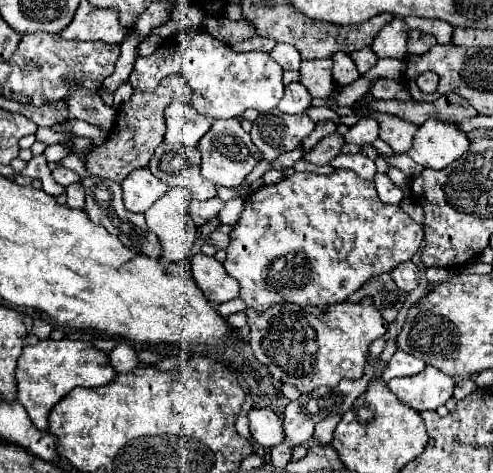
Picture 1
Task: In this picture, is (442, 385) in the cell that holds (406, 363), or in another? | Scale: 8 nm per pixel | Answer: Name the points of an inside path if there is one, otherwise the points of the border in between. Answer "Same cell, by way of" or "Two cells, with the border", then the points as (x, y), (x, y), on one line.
Two cells, with the border (387, 381), (393, 380), (397, 377), (415, 376), (416, 374), (422, 373), (422, 370), (425, 370), (425, 367), (427, 365)

